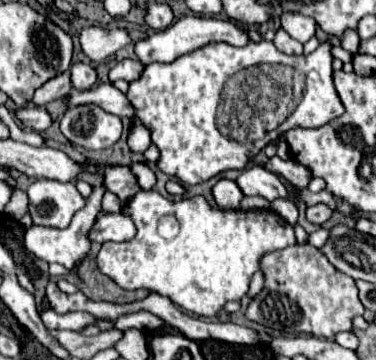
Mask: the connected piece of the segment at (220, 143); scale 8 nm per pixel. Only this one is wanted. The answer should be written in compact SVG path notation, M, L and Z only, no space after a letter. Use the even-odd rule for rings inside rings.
M267 40L251 42L243 48L227 46L225 42L211 42L199 50L193 50L191 54L175 58L175 62L149 64L141 78L129 84L127 98L133 104L139 120L151 130L151 142L159 148L161 154L157 160L159 170L167 176L175 176L183 184L201 184L219 172L231 168L243 170L261 148L265 148L269 142L275 142L277 136L293 126L319 128L341 116L343 104L339 102L339 96L333 88L333 56L329 48L329 42L323 42L315 52L307 56L287 56ZM295 100L299 102L289 112L289 102Z

